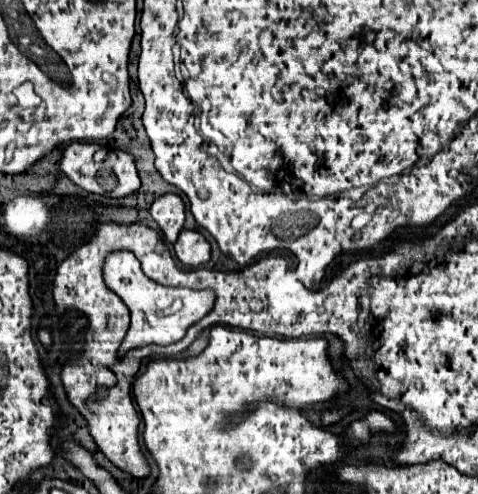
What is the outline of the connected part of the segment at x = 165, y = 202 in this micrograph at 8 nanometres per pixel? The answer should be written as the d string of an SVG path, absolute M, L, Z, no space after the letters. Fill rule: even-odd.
M164 194L152 202L152 218L158 222L168 242L176 242L184 226L184 202L178 194Z

